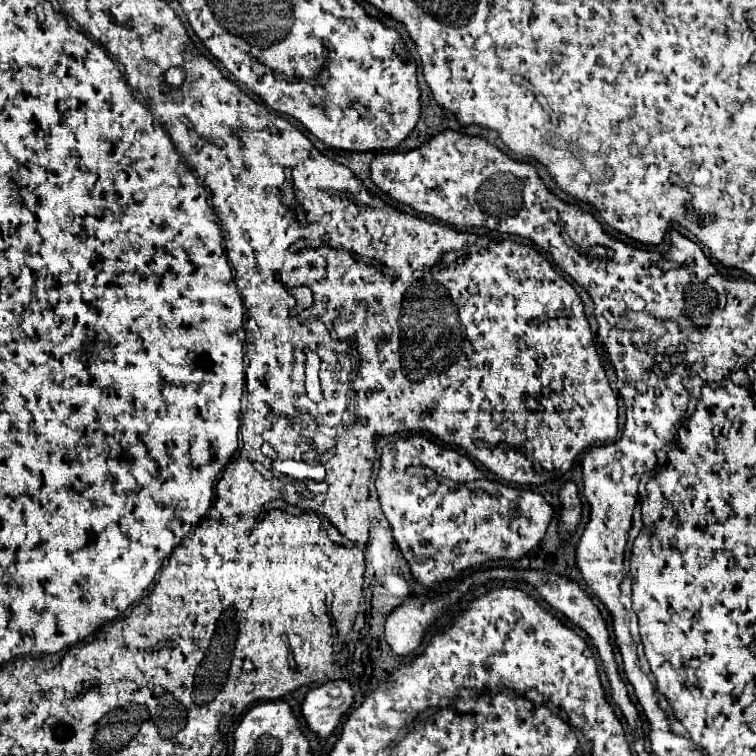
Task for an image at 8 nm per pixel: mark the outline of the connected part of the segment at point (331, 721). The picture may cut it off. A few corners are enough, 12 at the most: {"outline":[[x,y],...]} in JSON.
{"outline":[[349,680],[313,688],[303,716],[327,738],[353,704]]}

